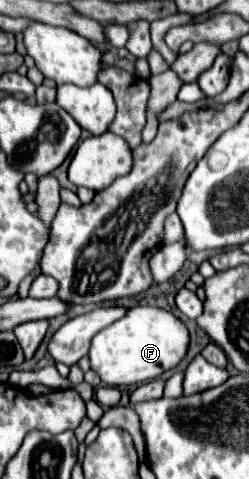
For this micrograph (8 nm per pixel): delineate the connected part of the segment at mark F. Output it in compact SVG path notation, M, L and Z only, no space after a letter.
M132 307L126 317L104 327L90 347L92 369L100 375L104 385L134 385L160 377L162 373L178 367L186 357L190 335L186 325L170 311L160 307Z

